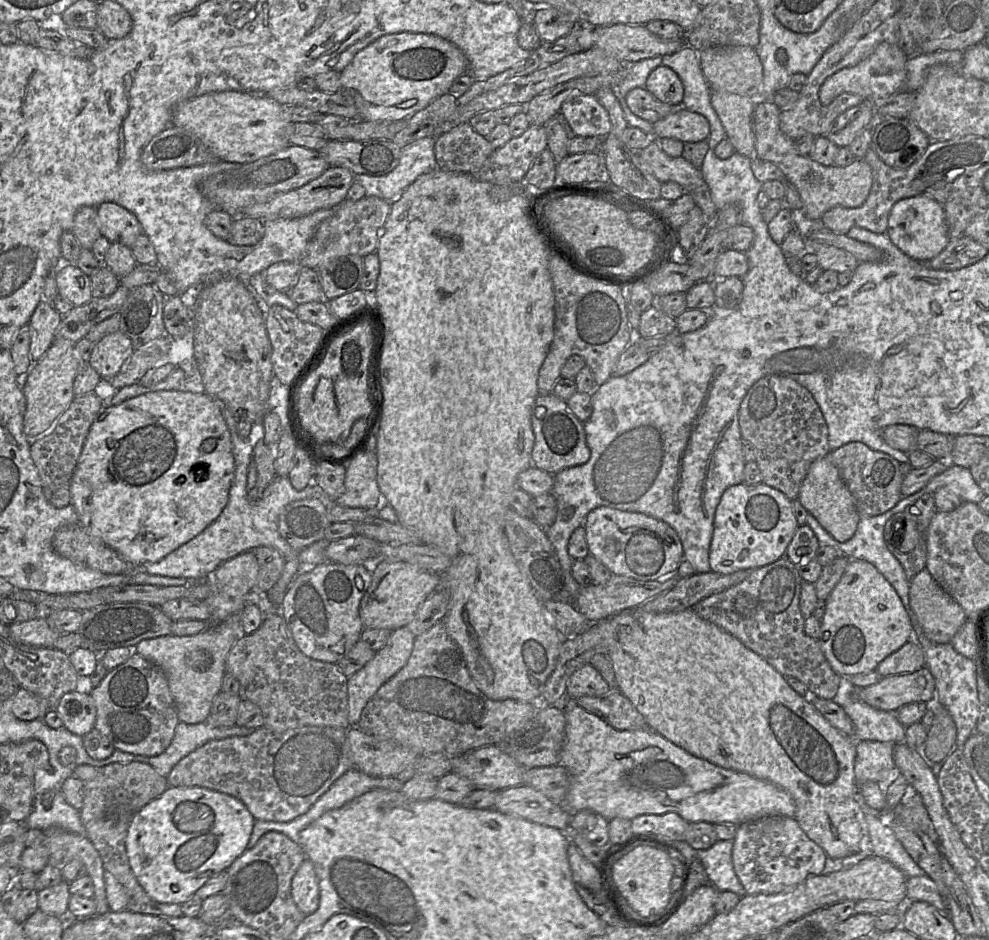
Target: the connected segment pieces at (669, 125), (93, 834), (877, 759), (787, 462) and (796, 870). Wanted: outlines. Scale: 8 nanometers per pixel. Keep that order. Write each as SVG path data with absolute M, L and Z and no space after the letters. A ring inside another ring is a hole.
M683 106L652 125L655 139L672 138L683 143L705 140L710 133L708 120Z
M113 763L98 768L96 776L84 782L83 806L79 810L86 837L92 842L103 863L105 871L110 872L122 885L127 897L126 910L164 917L179 917L181 904L160 903L151 899L135 878L126 854L126 835L132 818L150 801L159 797L168 787L167 777L159 775L156 770L145 763ZM118 810L118 823L108 825L109 811Z
M863 740L856 741L855 779L857 790L865 781L888 783L900 772L893 759L895 743Z
M766 376L754 383L747 391L739 408L740 432L744 441L756 448L756 459L762 483L782 492L789 500L797 500L800 486L810 465L829 452L828 427L820 407L812 394L798 382L784 376Z
M767 816L737 826L732 848L734 871L747 894L776 894L803 882L809 875L819 875L840 862L830 859L809 839L794 817Z

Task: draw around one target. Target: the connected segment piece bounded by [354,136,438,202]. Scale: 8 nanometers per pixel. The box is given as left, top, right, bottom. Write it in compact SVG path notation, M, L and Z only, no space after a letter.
M436 137L418 139L401 150L398 165L382 176L357 174L354 181L360 183L367 196L394 201L420 175L438 169L434 153Z

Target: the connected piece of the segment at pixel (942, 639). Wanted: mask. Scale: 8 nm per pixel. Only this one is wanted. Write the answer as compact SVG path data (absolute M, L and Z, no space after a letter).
M926 568L910 580L909 603L924 635L936 644L950 643L967 620L962 607L940 587Z

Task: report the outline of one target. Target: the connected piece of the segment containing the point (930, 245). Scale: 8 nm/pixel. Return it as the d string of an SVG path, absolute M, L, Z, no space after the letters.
M918 195L896 202L888 217L887 235L908 257L924 263L936 257L948 244L948 224L943 206L933 198Z

